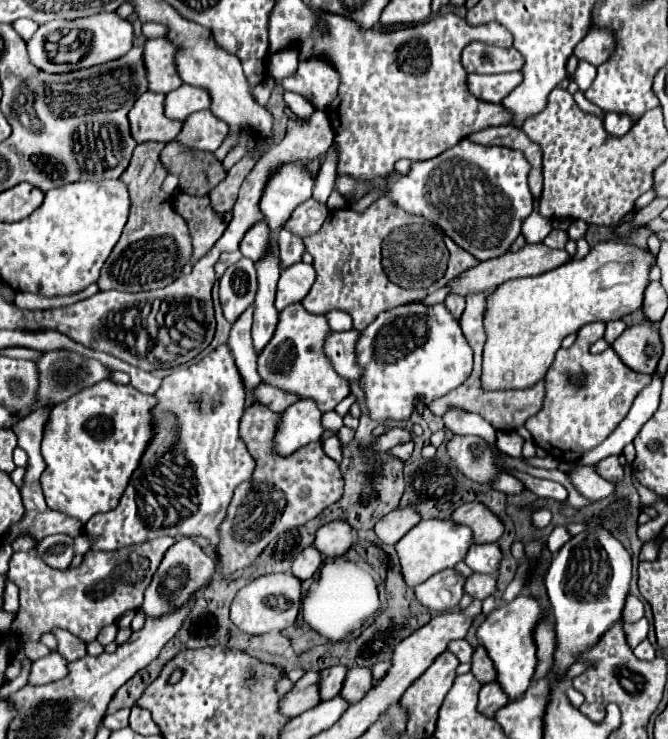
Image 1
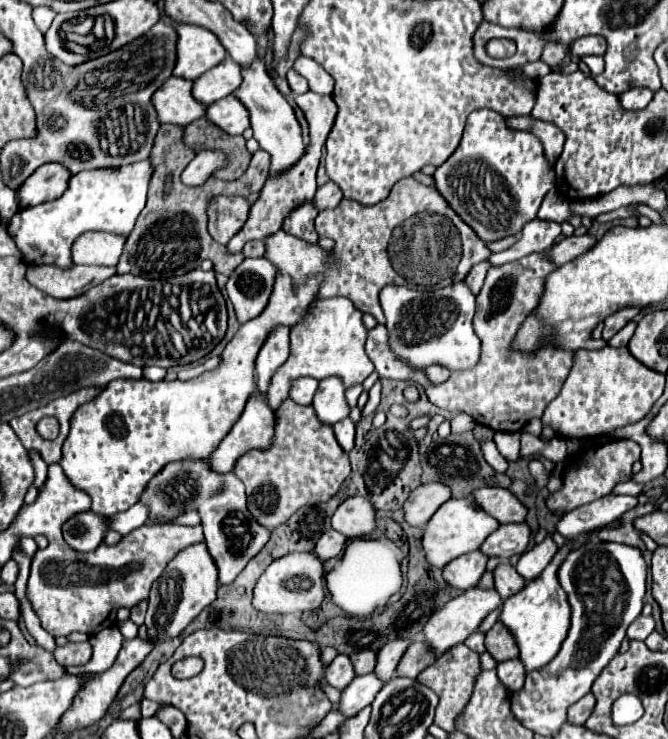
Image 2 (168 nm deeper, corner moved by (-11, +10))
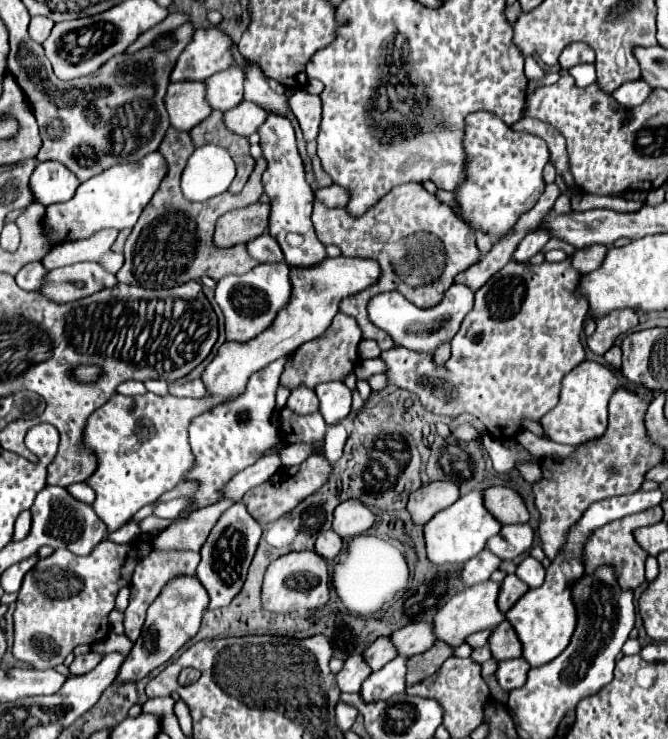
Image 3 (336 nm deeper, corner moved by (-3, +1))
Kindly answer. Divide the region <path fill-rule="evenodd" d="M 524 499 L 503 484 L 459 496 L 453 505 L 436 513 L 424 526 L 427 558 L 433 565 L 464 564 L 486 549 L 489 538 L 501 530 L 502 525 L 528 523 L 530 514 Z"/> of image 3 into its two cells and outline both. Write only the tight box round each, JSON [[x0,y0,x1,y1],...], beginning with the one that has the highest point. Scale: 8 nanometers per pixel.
[[482,484,530,525],[424,491,501,565]]

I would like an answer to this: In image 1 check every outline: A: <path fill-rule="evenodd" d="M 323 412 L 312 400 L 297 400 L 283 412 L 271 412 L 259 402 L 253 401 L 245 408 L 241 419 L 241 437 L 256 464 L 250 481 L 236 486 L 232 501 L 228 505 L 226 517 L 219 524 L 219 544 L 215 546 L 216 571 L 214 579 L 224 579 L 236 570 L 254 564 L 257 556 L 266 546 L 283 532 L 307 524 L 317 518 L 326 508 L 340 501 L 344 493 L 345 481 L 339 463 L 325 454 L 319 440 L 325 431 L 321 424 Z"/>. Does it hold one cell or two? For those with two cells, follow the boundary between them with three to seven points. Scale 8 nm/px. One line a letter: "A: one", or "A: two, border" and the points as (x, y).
A: two, border (281, 413), (271, 440), (272, 451), (279, 457), (290, 455), (302, 445), (318, 441)

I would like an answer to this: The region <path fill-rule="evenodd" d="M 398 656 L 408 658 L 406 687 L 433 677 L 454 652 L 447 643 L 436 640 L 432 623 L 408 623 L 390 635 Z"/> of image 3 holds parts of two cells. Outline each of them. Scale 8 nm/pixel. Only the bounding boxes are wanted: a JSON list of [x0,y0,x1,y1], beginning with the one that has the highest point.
[[390,623,435,658],[406,640,454,687]]

